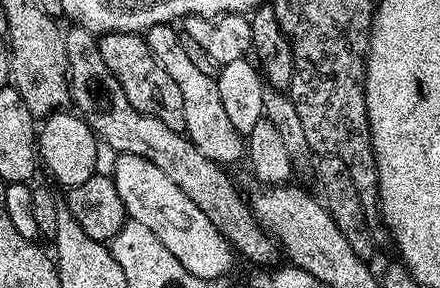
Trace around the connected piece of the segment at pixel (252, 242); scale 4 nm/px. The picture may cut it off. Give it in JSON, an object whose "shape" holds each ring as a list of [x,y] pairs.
{"shape":[[[80,24],[70,27],[70,30],[64,31],[65,52],[69,61],[69,96],[76,113],[113,152],[134,154],[143,156],[143,160],[151,160],[155,168],[161,169],[175,185],[183,188],[186,196],[195,200],[195,205],[207,215],[207,220],[211,220],[211,224],[223,232],[240,257],[242,254],[247,261],[257,266],[272,267],[272,262],[279,258],[279,247],[273,237],[257,223],[252,205],[233,187],[232,180],[221,171],[224,169],[203,156],[203,152],[199,152],[199,148],[195,148],[193,141],[182,131],[167,128],[167,124],[159,119],[133,107],[131,100],[127,100],[123,93],[123,88],[119,88],[119,80],[111,76],[111,68],[103,64],[97,38]]]}

